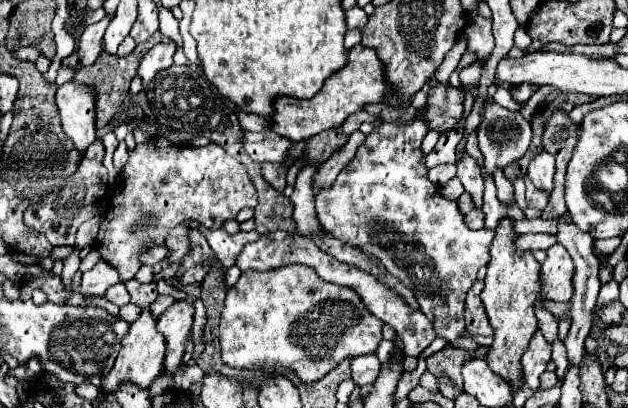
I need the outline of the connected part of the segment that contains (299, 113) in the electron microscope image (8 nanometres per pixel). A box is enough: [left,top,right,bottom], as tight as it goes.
[272,45,392,141]

